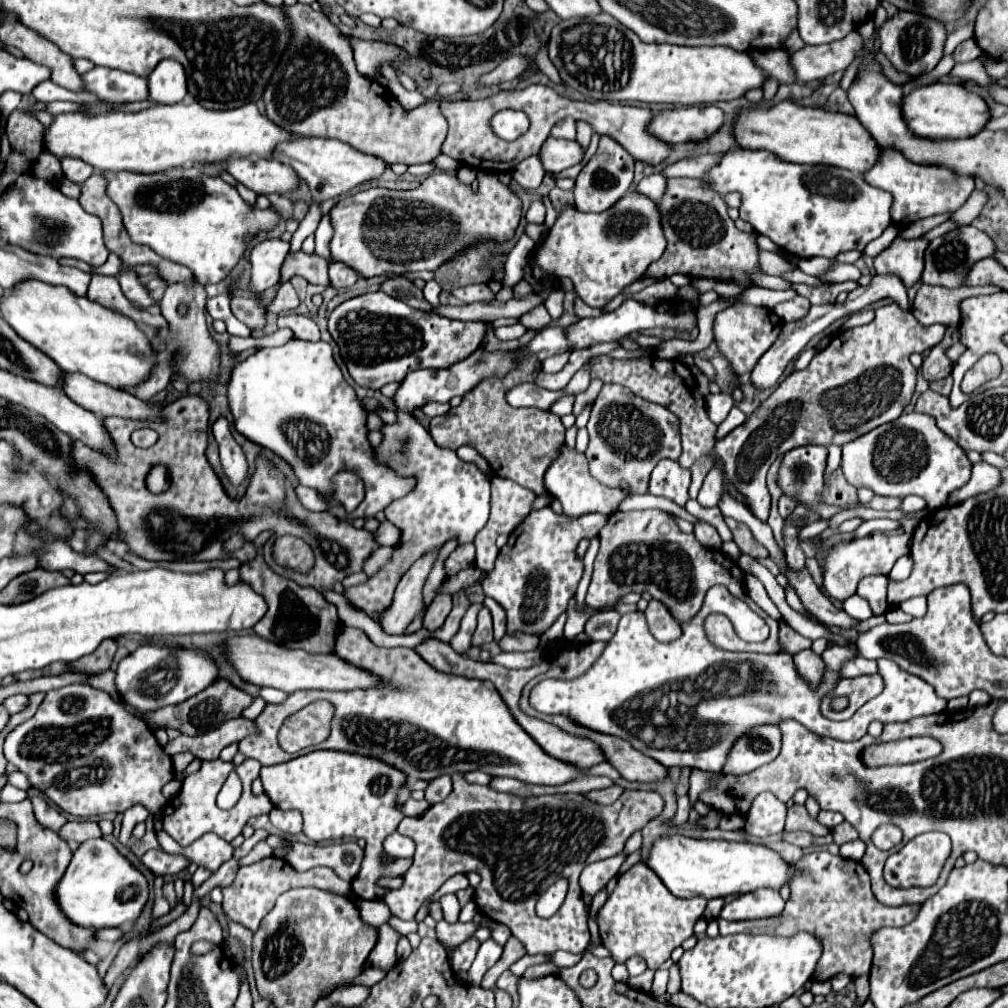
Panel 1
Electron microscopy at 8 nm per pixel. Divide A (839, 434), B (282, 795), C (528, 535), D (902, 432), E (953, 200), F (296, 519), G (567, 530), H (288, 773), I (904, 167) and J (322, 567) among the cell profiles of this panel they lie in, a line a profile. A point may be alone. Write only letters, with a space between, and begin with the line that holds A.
A
B H
C G
D
E I
F J

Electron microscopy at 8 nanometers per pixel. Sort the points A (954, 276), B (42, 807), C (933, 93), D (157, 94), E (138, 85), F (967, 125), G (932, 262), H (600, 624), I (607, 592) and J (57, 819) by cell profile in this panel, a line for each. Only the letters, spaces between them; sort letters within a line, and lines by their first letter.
A G
B J
C F
D
E
H
I

